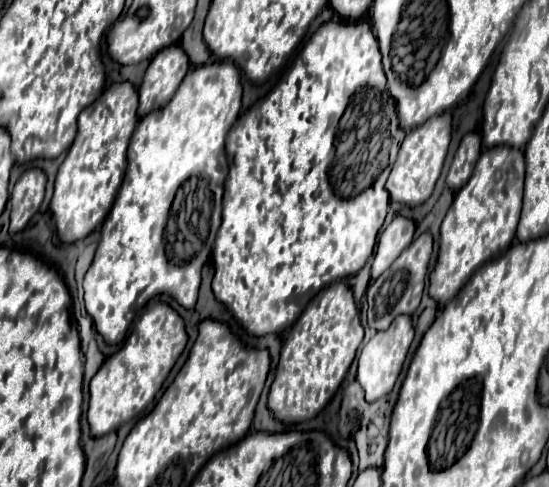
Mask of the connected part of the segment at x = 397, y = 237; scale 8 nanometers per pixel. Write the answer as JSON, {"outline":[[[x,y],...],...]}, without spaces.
{"outline":[[[398,215],[380,233],[374,261],[372,261],[372,279],[382,275],[382,271],[386,271],[386,267],[390,267],[390,263],[394,263],[394,259],[410,245],[414,237],[414,229],[416,229],[416,223],[412,219]]]}

